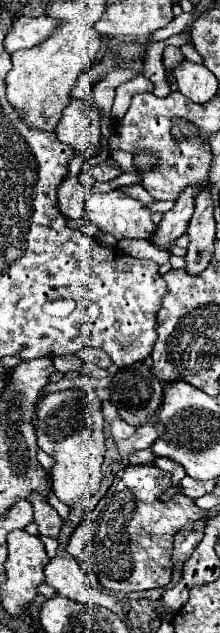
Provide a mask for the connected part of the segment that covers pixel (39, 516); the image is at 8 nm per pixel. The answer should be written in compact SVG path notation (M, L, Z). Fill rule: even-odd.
M31 494L31 504L35 510L35 522L39 526L39 536L49 536L49 538L59 538L61 532L61 518L59 514L51 508L51 504L45 502L39 494Z

